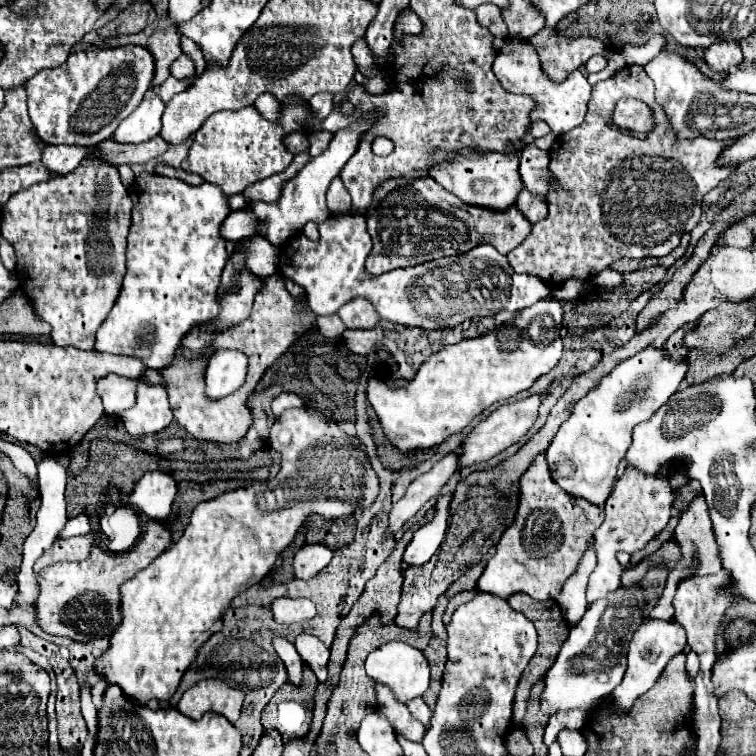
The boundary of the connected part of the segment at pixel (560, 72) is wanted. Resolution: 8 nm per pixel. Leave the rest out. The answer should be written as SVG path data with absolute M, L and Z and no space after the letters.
M544 27L527 39L539 52L543 70L557 82L567 78L573 70L581 68L591 56L599 54L609 58L611 52L593 37L560 37L555 29Z

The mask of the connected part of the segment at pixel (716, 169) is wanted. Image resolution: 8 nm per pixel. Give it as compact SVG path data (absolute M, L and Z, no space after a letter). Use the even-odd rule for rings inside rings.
M643 66L621 68L609 80L599 82L593 88L583 124L555 138L549 150L549 174L551 180L555 180L559 186L551 186L549 214L545 216L545 220L533 224L529 238L519 248L507 254L511 268L517 274L533 274L551 286L559 286L569 276L591 280L619 258L661 258L671 254L677 248L681 236L697 226L703 196L737 168L737 164L717 164L721 152L731 144L735 144L735 140L719 142L703 136L689 142L679 142L669 126L667 114L653 98L653 84ZM623 96L643 100L651 104L651 108L655 108L657 128L645 140L623 134L621 130L613 130L607 124L611 120L615 102Z

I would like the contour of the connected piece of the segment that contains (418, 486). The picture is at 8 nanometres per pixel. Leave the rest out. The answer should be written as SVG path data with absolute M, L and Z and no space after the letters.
M457 454L443 456L429 472L421 474L411 482L405 496L391 508L389 526L383 538L391 538L407 520L411 520L427 500L437 496L437 492L447 484L447 480L457 470Z

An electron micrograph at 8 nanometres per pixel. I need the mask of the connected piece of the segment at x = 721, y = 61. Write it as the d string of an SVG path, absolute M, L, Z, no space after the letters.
M715 42L711 44L705 54L705 62L715 70L729 70L733 66L739 66L743 60L743 52L737 42Z

